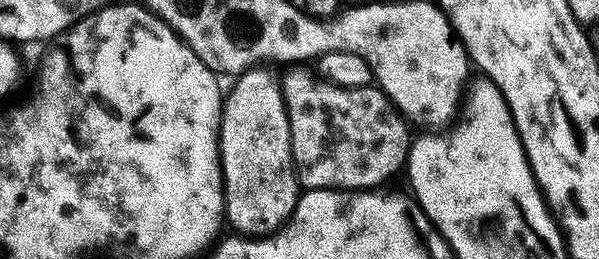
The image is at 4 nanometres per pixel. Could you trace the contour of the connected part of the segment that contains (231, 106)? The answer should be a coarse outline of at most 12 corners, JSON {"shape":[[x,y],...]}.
{"shape":[[253,66],[220,115],[226,220],[279,230],[298,181],[282,84]]}

